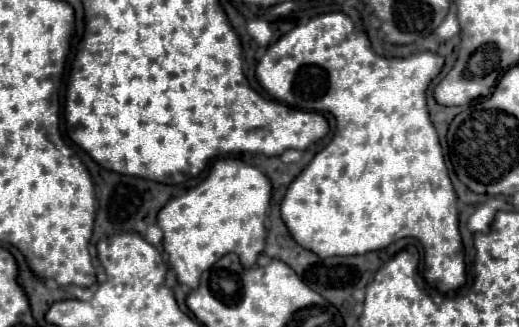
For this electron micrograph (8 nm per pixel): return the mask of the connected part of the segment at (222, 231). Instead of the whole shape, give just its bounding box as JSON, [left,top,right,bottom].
[157,159,271,289]

